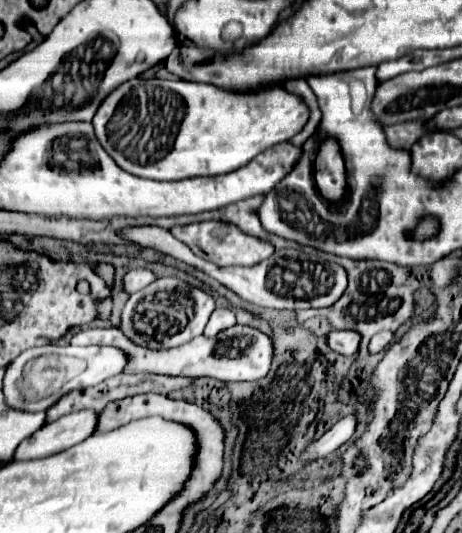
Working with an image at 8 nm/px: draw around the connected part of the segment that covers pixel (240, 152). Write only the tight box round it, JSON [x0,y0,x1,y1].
[93,78,307,180]

